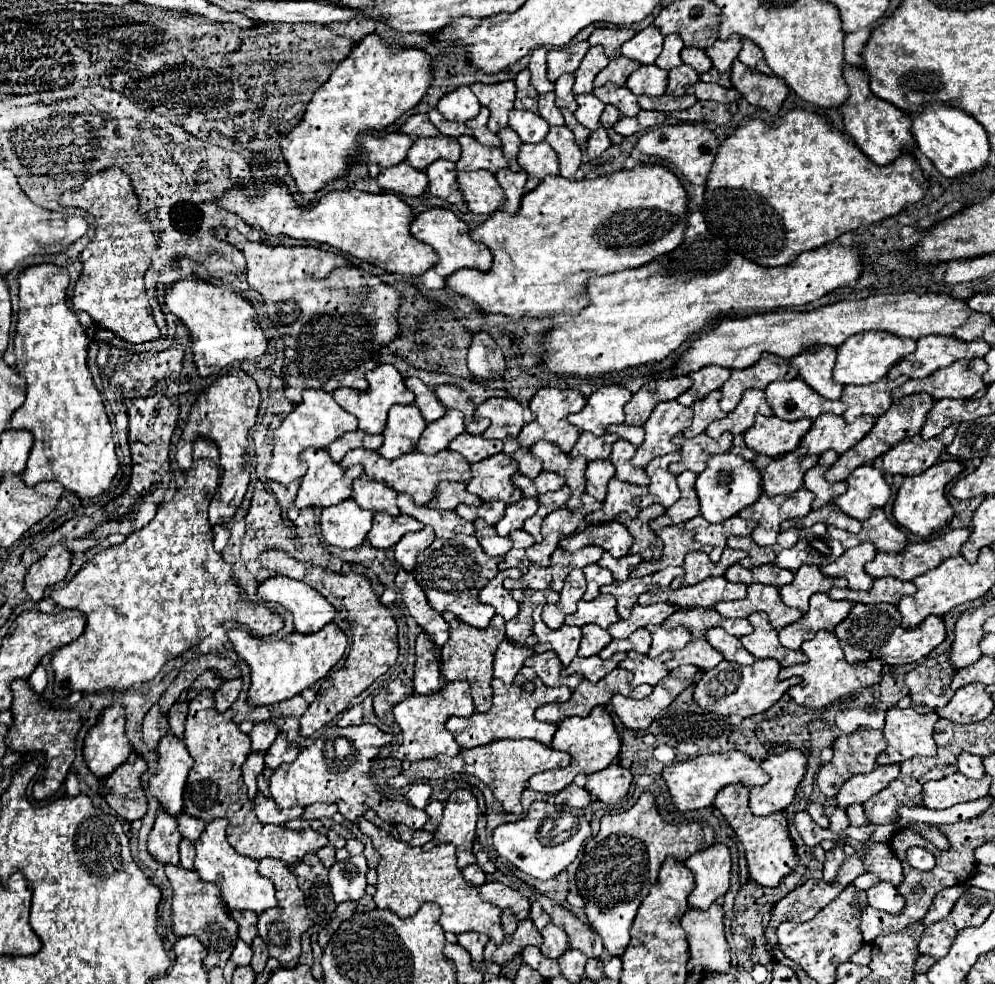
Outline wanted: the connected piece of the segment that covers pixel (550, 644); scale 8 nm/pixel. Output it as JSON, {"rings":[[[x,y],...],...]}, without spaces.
{"rings":[[[541,606],[535,610],[535,626],[533,626],[533,634],[537,636],[537,644],[535,644],[535,652],[547,652],[553,650],[559,654],[563,666],[571,664],[571,660],[577,656],[577,648],[581,642],[581,628],[577,626],[567,626],[563,624],[559,630],[551,630],[547,628],[547,624],[541,620]]]}

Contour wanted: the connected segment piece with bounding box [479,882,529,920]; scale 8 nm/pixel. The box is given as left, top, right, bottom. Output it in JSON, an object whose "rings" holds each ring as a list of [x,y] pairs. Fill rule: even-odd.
{"rings":[[[485,882],[483,886],[479,886],[479,894],[483,896],[485,902],[491,902],[499,908],[513,908],[513,914],[517,916],[517,920],[523,920],[529,916],[529,900],[513,890],[511,886],[505,886],[501,882]]]}

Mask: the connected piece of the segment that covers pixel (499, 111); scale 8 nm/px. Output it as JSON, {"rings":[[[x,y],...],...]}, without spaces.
{"rings":[[[499,82],[499,84],[473,84],[473,94],[479,98],[481,106],[491,110],[489,130],[499,132],[507,126],[507,114],[513,110],[515,100],[515,82]]]}

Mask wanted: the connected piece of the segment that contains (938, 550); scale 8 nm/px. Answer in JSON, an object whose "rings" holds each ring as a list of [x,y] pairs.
{"rings":[[[957,528],[957,530],[951,530],[947,534],[941,534],[939,538],[935,540],[925,540],[925,542],[915,542],[915,544],[909,544],[903,552],[899,554],[887,554],[887,552],[877,552],[875,560],[869,562],[865,566],[867,574],[871,574],[873,578],[885,578],[885,576],[893,576],[893,578],[899,578],[899,580],[913,580],[917,576],[921,576],[923,572],[939,566],[943,560],[947,558],[953,558],[953,556],[959,556],[961,554],[961,546],[963,542],[967,542],[971,530],[969,528]]]}

